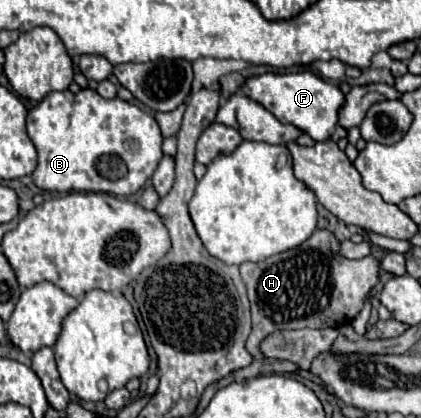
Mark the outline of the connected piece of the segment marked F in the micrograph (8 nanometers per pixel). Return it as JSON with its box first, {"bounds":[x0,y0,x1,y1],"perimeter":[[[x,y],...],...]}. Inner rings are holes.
{"bounds":[244,70,346,142],"perimeter":[[[310,70],[304,72],[290,72],[290,74],[262,74],[256,78],[246,80],[244,84],[244,94],[262,104],[268,112],[272,112],[282,124],[292,124],[306,132],[314,142],[328,140],[338,126],[338,112],[346,104],[346,98],[342,90],[326,82],[324,78],[316,76]]]}

